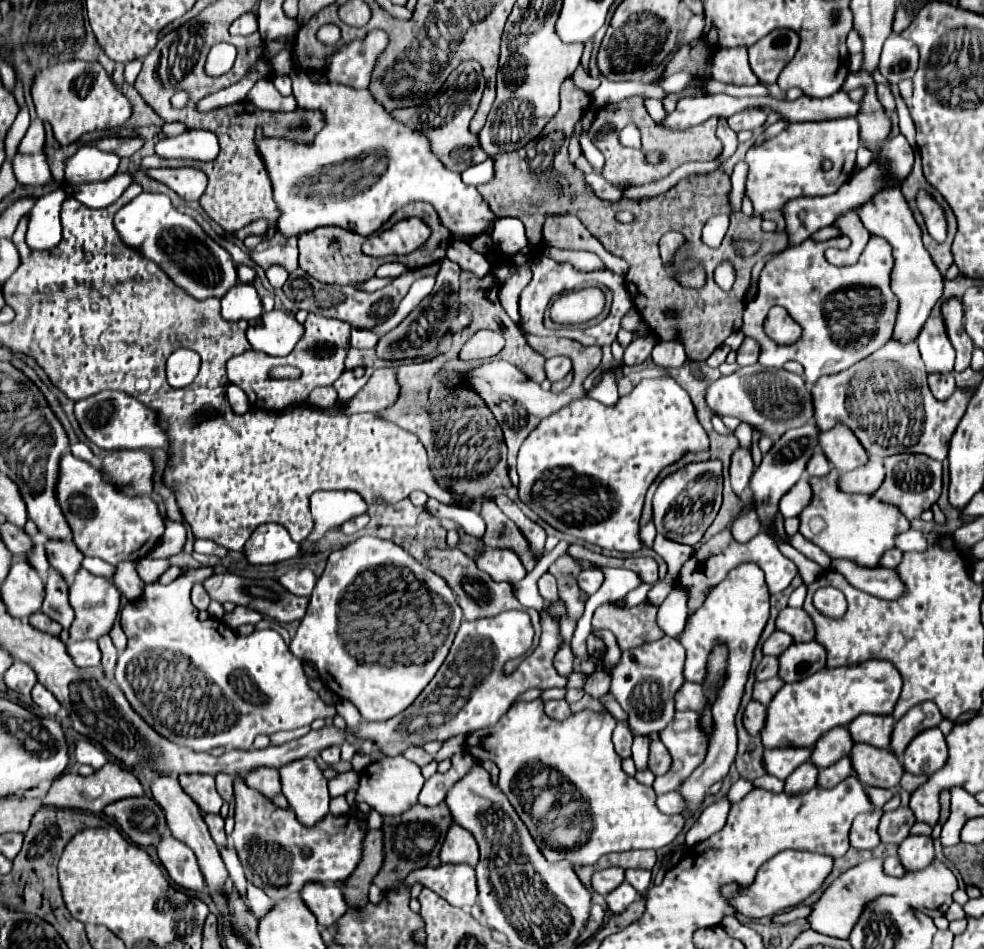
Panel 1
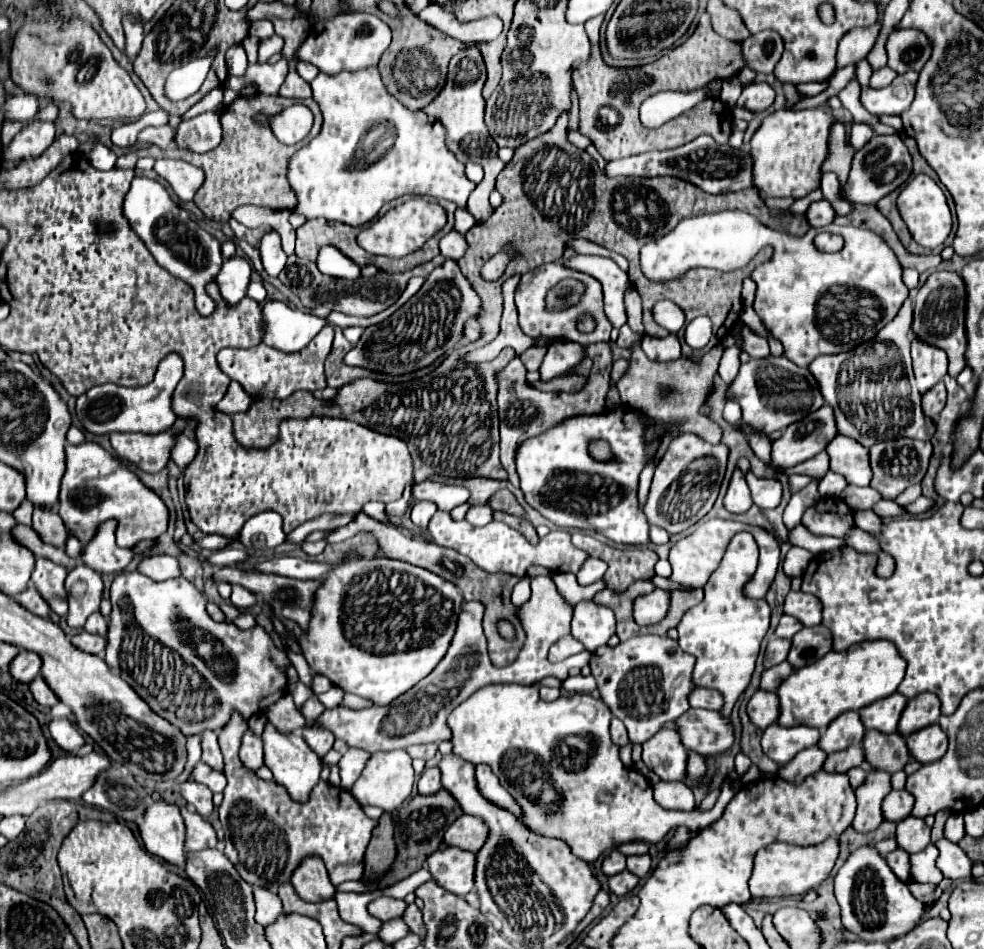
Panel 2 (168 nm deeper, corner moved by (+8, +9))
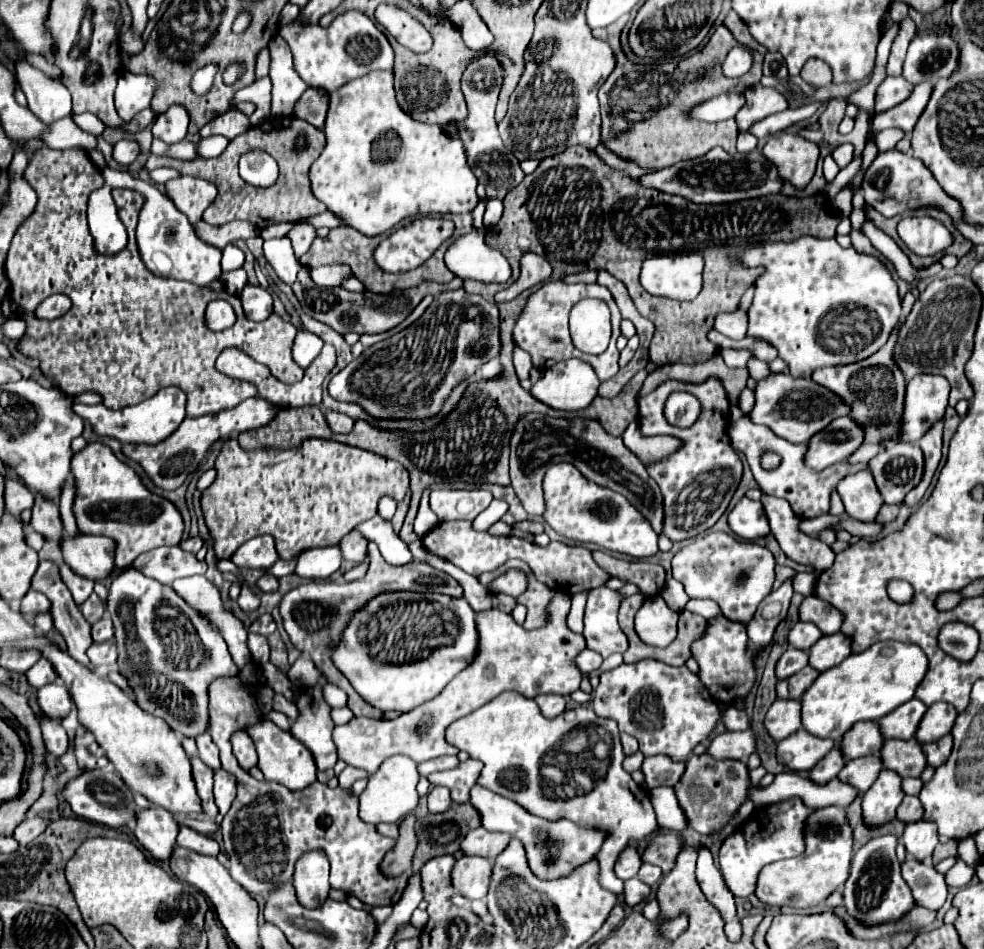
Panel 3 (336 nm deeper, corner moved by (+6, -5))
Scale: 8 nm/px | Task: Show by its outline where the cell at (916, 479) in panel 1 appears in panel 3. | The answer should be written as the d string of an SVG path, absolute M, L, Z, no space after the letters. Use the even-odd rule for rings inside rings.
M896 443L878 453L868 467L872 469L884 503L902 503L906 493L922 479L924 457L918 445Z

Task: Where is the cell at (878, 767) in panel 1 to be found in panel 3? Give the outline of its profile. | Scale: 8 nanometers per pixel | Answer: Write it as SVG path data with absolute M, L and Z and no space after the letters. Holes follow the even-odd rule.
M886 739L882 747L882 763L900 777L920 777L926 767L922 745L916 739Z

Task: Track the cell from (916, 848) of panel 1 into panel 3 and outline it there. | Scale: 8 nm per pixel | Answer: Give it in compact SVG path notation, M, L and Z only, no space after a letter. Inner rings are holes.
M916 821L908 823L902 835L902 843L906 845L906 851L920 859L922 863L930 863L932 851L938 845L938 831L936 823L932 821Z

